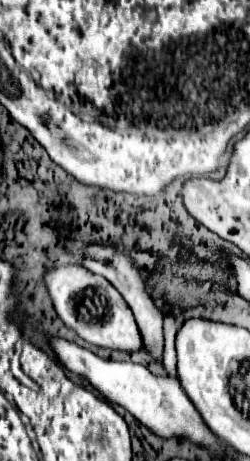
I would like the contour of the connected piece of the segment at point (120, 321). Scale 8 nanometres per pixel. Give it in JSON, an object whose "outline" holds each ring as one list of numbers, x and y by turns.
{"outline":[[80,265,50,267,50,271,46,271,44,277,46,277,44,283,48,287,48,293,58,317,68,329,76,331,80,339,96,347,108,347,108,349,124,351,124,353,140,351,144,347,142,335,138,331,138,325,134,321,130,307,126,305,118,289,108,279]]}

